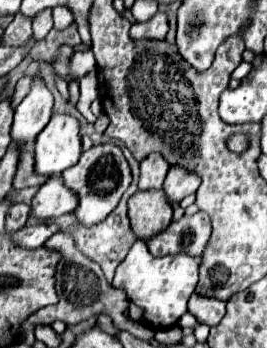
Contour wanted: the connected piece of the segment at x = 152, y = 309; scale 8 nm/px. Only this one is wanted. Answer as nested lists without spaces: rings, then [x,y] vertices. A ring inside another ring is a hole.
[[[139,239],[127,253],[127,257],[119,263],[113,287],[123,287],[127,299],[139,305],[145,311],[145,321],[153,329],[167,329],[179,321],[179,317],[187,311],[187,299],[195,291],[199,279],[199,263],[201,257],[191,257],[187,253],[153,257],[147,249],[147,243]]]

